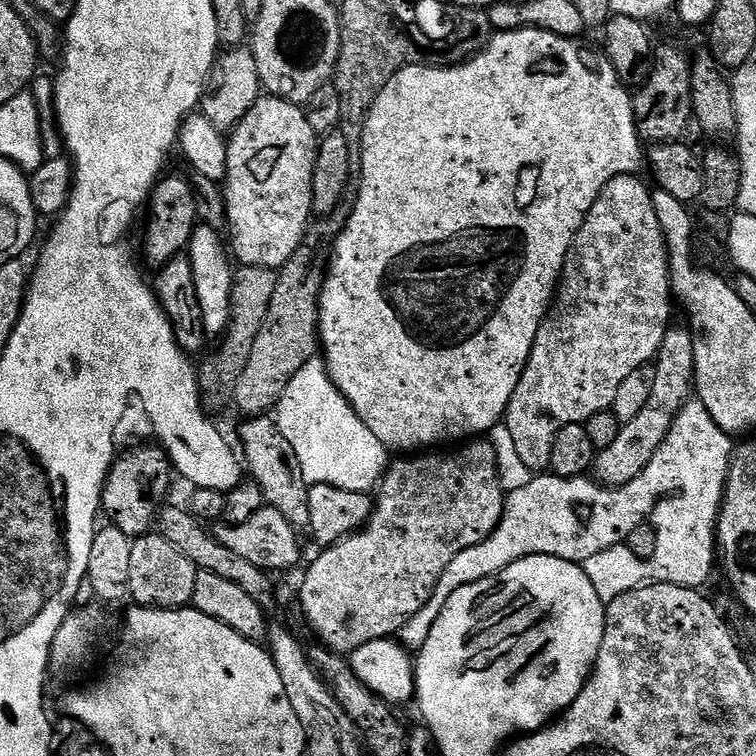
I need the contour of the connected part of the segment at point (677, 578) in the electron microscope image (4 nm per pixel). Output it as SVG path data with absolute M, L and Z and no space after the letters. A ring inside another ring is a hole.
M692 398L689 399L688 403L685 404L683 408L681 408L680 413L673 418L672 425L666 434L666 438L662 442L662 446L658 446L654 458L650 458L650 466L646 466L646 470L642 470L642 474L638 474L638 478L634 478L634 482L630 482L626 486L622 486L621 488L601 487L599 489L600 493L598 493L597 496L580 496L580 483L582 483L582 480L579 476L575 476L574 478L562 478L561 476L554 476L551 474L533 475L532 481L526 486L522 486L522 490L514 490L513 492L507 493L504 502L504 513L496 529L494 529L482 542L478 542L478 546L470 546L466 550L462 550L454 558L454 562L450 562L450 566L446 566L446 570L442 570L442 578L438 578L438 586L434 586L434 594L426 602L426 606L422 606L422 610L418 610L418 614L414 614L414 618L410 618L410 622L406 622L406 626L400 628L398 633L399 643L409 650L419 650L426 642L426 638L430 634L430 630L434 626L438 614L442 614L442 606L450 598L450 594L454 594L454 590L458 590L462 586L473 584L482 578L498 574L503 568L510 566L515 560L521 560L527 556L553 556L554 558L562 558L563 560L583 562L586 558L590 558L602 550L610 550L610 546L625 543L627 535L630 534L635 527L645 523L645 521L651 524L657 534L657 546L655 547L651 559L655 579L662 584L677 584L683 588L703 589L703 584L712 576L712 560L714 564L716 556L714 547L717 545L716 521L720 515L720 506L724 499L724 483L728 481L728 466L732 459L733 451L733 437L729 435L729 433L722 431L718 426L718 422L714 422L714 418L710 418L710 410L706 410L706 406L702 406L702 402L699 398Z

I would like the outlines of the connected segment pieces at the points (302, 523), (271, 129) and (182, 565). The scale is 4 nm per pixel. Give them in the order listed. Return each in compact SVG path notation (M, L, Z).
M271 415L254 416L243 421L245 424L240 428L240 440L244 443L244 456L242 452L242 460L250 471L251 479L256 481L256 485L264 492L265 505L274 510L278 510L278 514L282 514L282 518L286 518L286 522L290 522L292 527L297 530L307 529L310 522L310 510L308 509L308 490L309 485L304 483L298 462L294 458L294 450L290 450L290 442L286 442L286 438L282 438L282 434L278 430L275 419Z
M264 94L258 102L254 102L254 106L250 106L250 114L246 114L246 118L242 118L242 122L232 129L226 143L228 174L222 181L222 191L228 215L226 236L230 241L231 255L236 260L240 259L239 263L243 266L279 270L304 241L304 233L308 231L314 216L312 179L318 147L316 131L307 122L307 114L301 105Z
M159 534L137 536L130 550L130 582L128 596L133 605L142 608L187 608L194 598L194 582L198 569L182 550L178 550Z

